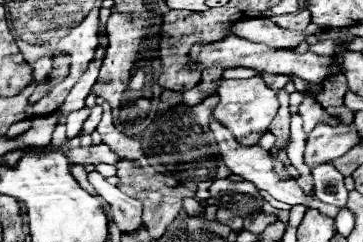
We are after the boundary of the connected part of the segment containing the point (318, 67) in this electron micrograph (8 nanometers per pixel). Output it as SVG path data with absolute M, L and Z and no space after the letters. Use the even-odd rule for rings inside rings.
M228 35L216 43L194 43L190 53L188 53L188 63L190 65L198 65L202 69L214 67L214 65L222 65L224 69L228 67L252 67L256 71L262 73L286 73L286 75L296 75L304 81L312 81L312 83L320 83L330 75L330 63L336 61L334 57L322 57L316 55L312 51L300 55L288 49L274 49L274 47L266 47L266 45L258 45L252 41L246 41L242 37L236 35Z

